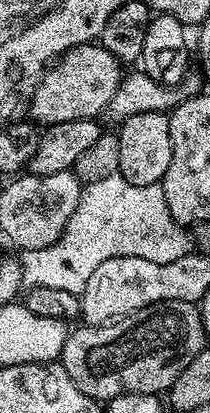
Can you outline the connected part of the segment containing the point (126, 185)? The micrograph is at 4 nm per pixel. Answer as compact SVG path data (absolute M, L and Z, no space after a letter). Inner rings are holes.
M120 173L107 176L107 180L95 180L82 189L81 198L74 214L70 216L61 238L57 241L57 250L49 249L49 266L37 274L37 258L29 258L29 266L24 270L30 283L47 288L61 288L63 292L81 295L87 288L87 280L91 280L95 268L103 264L103 260L116 258L138 258L151 260L151 264L171 264L175 260L185 257L191 250L191 234L186 227L171 216L165 199L165 188L161 182L136 186L122 178Z

